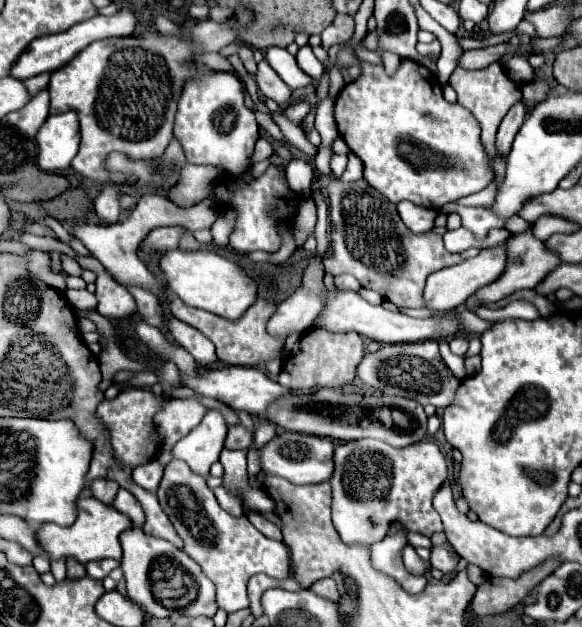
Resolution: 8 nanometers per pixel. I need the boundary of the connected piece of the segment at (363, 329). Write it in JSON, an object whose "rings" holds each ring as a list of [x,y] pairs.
{"rings":[[[324,287],[324,307],[318,315],[318,325],[332,333],[348,333],[356,331],[360,335],[366,335],[368,339],[380,341],[380,343],[416,343],[426,339],[448,339],[460,333],[460,323],[454,317],[448,319],[412,319],[402,313],[386,311],[382,305],[370,305],[366,299],[362,299],[356,291],[350,289],[328,289]]]}

